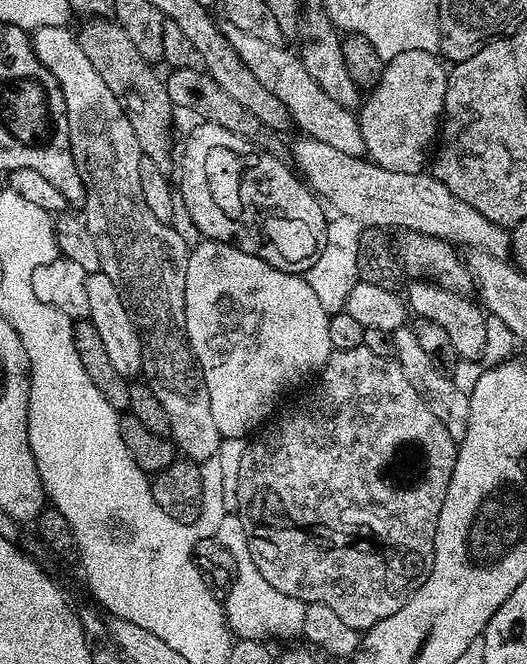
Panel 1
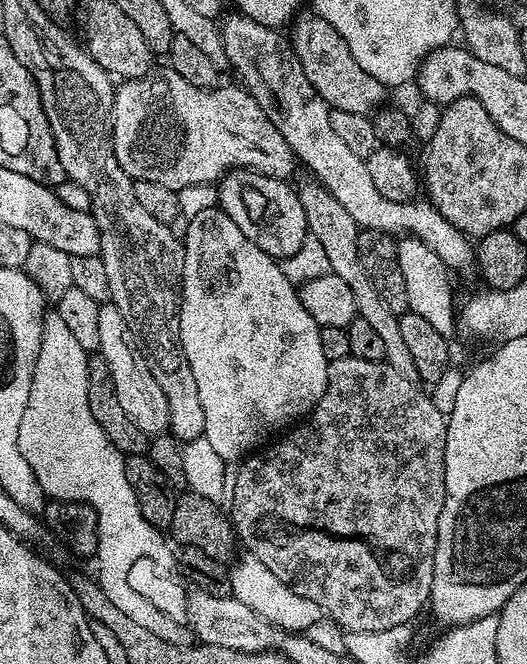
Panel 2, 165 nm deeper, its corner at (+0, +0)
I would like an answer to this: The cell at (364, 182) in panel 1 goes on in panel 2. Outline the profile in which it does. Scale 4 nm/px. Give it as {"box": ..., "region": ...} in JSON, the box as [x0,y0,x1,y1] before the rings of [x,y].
{"box":[110,70,298,194],"region":[[[165,70],[161,76],[151,74],[137,80],[123,81],[115,89],[116,101],[112,107],[112,118],[110,121],[112,145],[114,146],[114,154],[118,158],[118,166],[122,166],[122,170],[126,170],[126,174],[134,182],[145,180],[146,182],[157,183],[179,194],[184,192],[183,188],[192,188],[195,184],[215,185],[226,170],[233,168],[251,168],[253,172],[261,172],[263,176],[273,176],[276,180],[287,181],[289,179],[288,175],[295,168],[298,168],[296,156],[290,150],[290,146],[286,144],[286,138],[282,138],[282,134],[278,134],[278,126],[274,126],[274,122],[270,122],[270,118],[266,118],[266,114],[258,106],[258,102],[254,102],[252,95],[242,86],[235,87],[199,88],[198,86],[190,86],[190,82],[186,82],[186,78],[182,78],[182,74],[171,70]]]}

